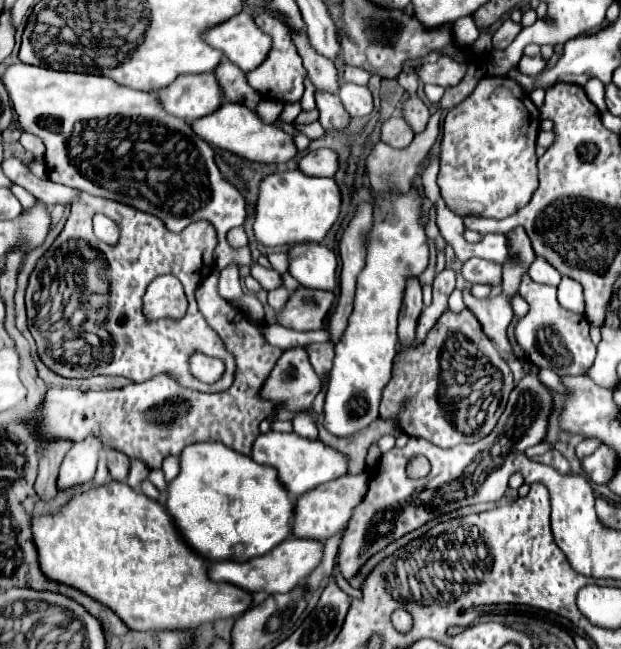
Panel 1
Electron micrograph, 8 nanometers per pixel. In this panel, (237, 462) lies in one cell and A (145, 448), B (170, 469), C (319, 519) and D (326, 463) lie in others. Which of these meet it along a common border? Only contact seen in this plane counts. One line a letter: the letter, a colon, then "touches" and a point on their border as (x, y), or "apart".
A: touches (215, 441)
B: touches (179, 471)
C: touches (293, 517)
D: touches (277, 475)

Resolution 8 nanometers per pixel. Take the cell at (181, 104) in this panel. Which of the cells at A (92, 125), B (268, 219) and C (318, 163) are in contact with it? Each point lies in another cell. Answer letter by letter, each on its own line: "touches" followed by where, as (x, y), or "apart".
A: touches (168, 111)
B: apart
C: apart

